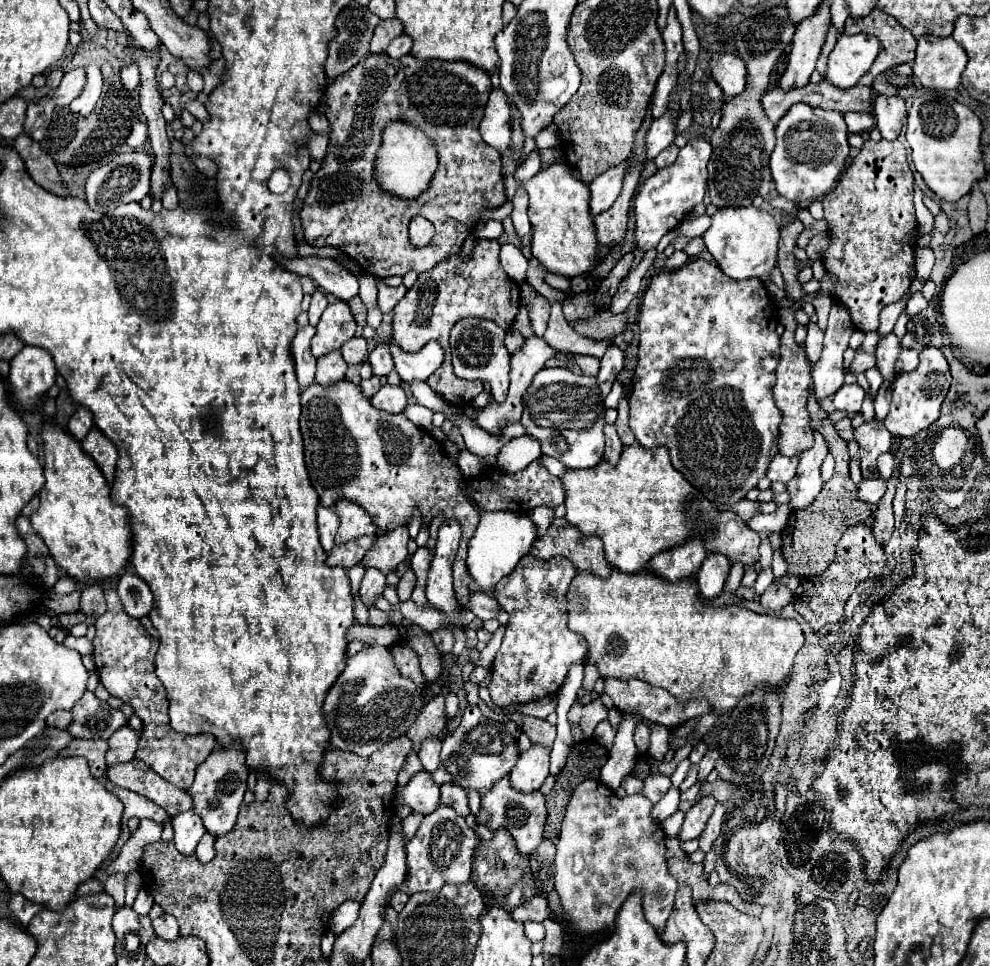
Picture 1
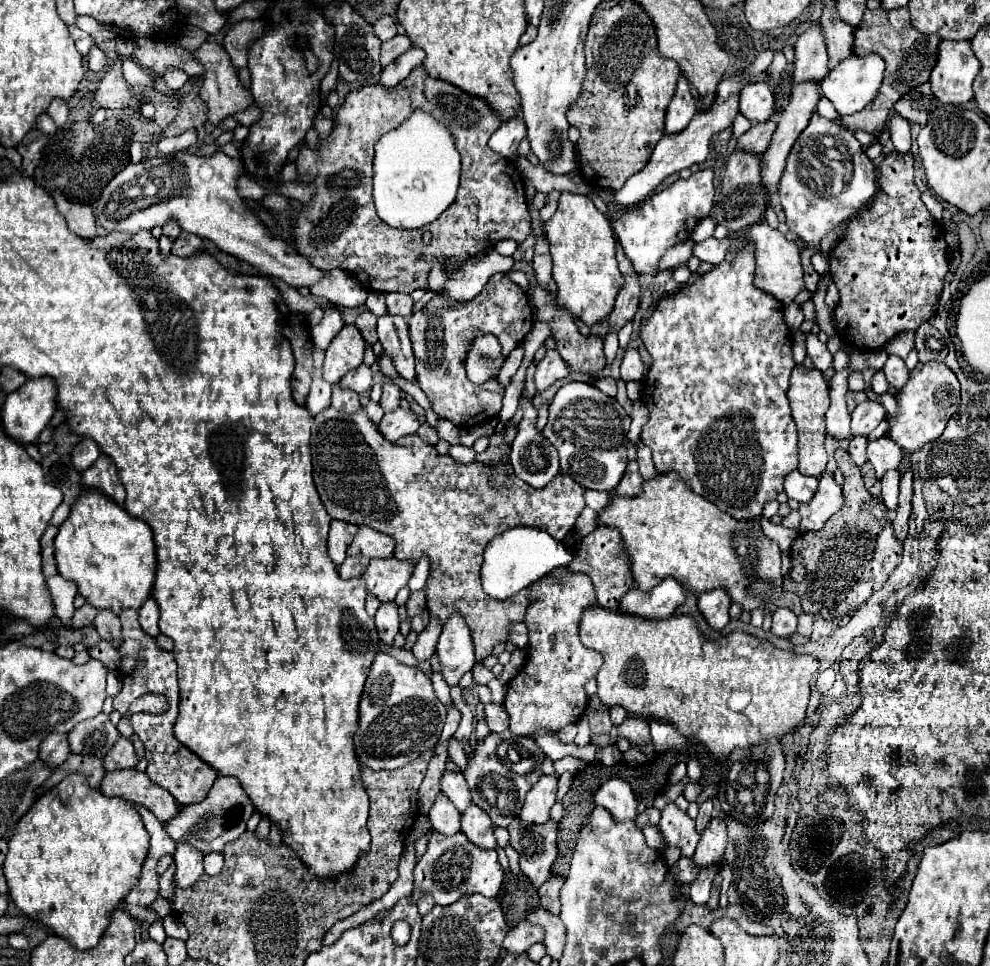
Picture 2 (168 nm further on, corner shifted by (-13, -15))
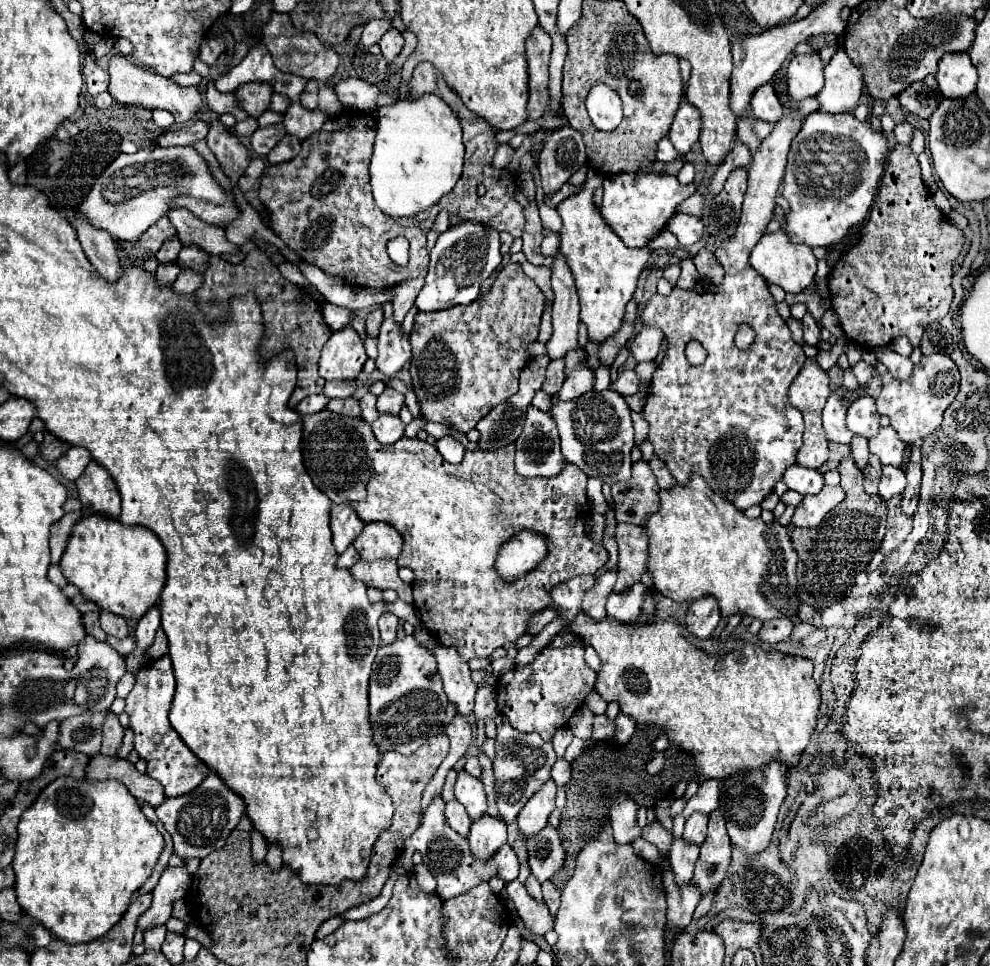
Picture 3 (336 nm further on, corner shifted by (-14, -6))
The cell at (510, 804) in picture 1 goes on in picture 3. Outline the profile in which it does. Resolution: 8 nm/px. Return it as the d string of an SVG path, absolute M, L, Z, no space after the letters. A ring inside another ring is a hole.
M547 825L539 833L525 839L527 851L529 851L529 865L531 873L537 877L539 883L551 879L551 875L561 869L565 851L561 847L561 839L557 835L557 829Z

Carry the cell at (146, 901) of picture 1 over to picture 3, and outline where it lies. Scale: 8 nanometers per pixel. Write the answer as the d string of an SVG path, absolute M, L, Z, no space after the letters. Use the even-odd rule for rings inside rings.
M165 925L151 927L151 931L145 931L145 947L149 947L149 949L161 949L165 933L167 933Z

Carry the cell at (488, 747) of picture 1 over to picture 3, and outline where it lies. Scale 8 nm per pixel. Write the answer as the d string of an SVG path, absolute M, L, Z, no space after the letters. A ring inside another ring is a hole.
M503 715L495 717L497 723L497 737L495 737L495 759L493 759L493 775L495 775L495 799L499 817L503 823L513 823L517 813L523 809L523 805L531 799L531 795L551 777L551 765L557 761L553 745L549 741L543 741L541 735L535 733L521 733L515 731Z

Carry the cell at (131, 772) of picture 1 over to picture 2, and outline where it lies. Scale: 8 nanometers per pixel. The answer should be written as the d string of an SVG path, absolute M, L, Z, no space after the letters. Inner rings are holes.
M136 768L106 772L100 784L100 792L106 796L124 798L132 804L142 804L160 822L170 820L180 810L180 806L172 800L170 792L154 784L144 772L138 772Z

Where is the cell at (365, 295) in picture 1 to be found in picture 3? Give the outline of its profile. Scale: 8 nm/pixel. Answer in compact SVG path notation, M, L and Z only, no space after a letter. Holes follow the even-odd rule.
M395 317L385 319L379 331L379 357L377 369L387 377L397 373L411 359L411 343L409 335L403 331L403 325L395 321Z

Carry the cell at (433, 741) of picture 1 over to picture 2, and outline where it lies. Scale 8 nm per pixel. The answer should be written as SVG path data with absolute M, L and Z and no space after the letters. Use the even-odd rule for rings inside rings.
M446 772L442 776L442 792L454 802L454 806L460 812L466 812L466 808L472 804L470 788L468 788L462 772Z

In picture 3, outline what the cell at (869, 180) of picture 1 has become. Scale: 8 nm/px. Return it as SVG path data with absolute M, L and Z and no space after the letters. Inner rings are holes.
M895 145L887 157L887 167L875 203L869 211L869 219L861 229L861 241L837 261L829 275L831 307L837 313L847 339L861 347L881 347L891 339L905 335L911 345L917 347L923 329L929 323L943 319L951 307L951 265L963 243L965 235L945 219L945 215L935 207L931 193L925 189L919 161L911 153L909 145Z

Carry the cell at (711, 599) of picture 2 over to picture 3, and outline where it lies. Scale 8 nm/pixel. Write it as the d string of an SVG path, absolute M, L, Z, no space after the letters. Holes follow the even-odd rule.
M711 595L691 601L687 613L687 627L695 637L711 637L719 619L719 605L717 599L711 599Z

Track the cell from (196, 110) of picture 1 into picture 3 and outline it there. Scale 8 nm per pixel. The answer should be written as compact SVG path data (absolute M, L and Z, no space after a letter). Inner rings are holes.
M249 117L249 119L245 119L245 121L235 123L235 127L233 127L233 135L237 135L237 137L249 137L257 127L259 127L257 121L255 121L253 117Z

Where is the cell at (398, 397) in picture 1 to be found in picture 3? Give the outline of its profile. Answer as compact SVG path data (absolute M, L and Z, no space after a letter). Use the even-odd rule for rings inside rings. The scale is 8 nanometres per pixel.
M381 413L379 419L375 423L371 423L371 429L383 445L391 445L391 443L395 443L397 439L403 437L405 423L401 421L399 415L383 415Z

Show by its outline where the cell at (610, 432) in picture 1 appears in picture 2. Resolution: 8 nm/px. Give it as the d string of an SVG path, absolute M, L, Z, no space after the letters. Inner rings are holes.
M628 462L628 468L624 472L624 478L620 480L618 488L614 490L616 496L628 496L628 498L634 498L642 492L642 476L638 472L638 464L636 462Z

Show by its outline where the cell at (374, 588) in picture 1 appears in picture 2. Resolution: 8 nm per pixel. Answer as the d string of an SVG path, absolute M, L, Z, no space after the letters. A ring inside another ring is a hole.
M394 602L390 604L382 604L374 616L376 620L376 628L378 628L378 634L380 634L380 640L382 644L386 646L392 646L394 642L394 636L398 634L400 630L400 618L398 618L398 608Z

